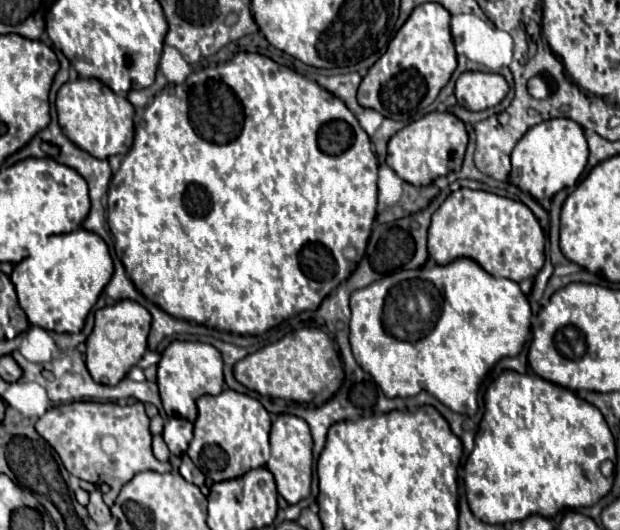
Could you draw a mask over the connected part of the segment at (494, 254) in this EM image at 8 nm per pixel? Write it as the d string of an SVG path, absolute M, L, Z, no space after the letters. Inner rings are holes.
M466 187L444 199L428 227L428 253L438 265L468 257L492 277L506 277L516 283L534 277L542 269L544 243L546 239L538 219L522 201Z

